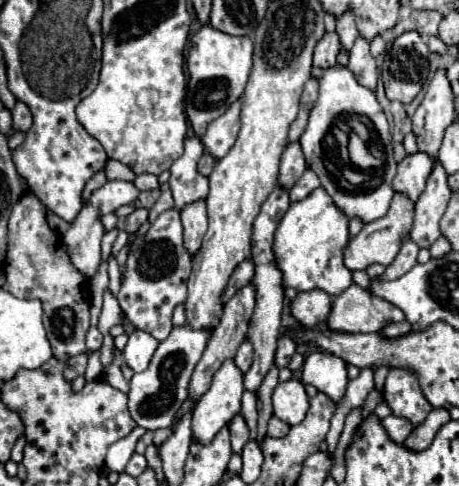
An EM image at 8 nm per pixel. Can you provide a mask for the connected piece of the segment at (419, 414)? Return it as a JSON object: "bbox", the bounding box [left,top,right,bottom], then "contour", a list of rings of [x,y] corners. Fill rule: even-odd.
{"bbox":[383,368,433,428],"contour":[[[407,368],[389,370],[389,376],[383,388],[383,400],[389,404],[393,416],[407,418],[415,428],[433,410],[433,406],[421,392],[417,374]]]}

